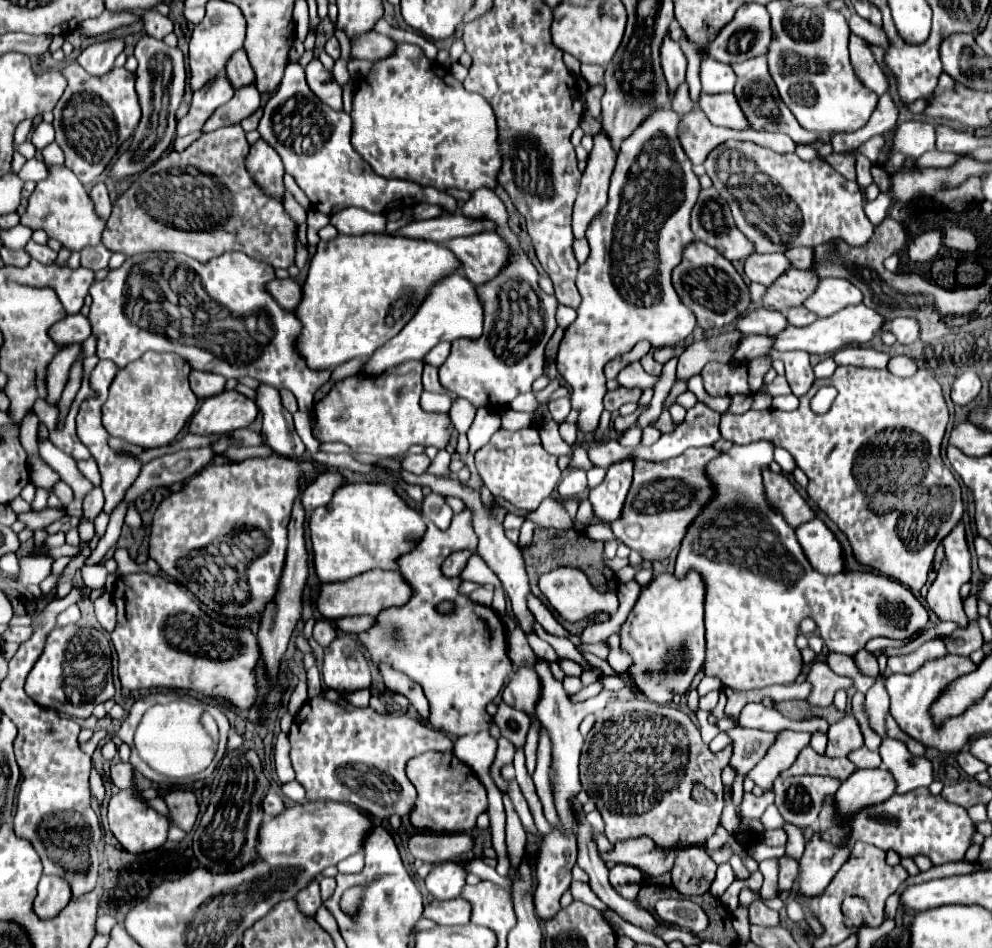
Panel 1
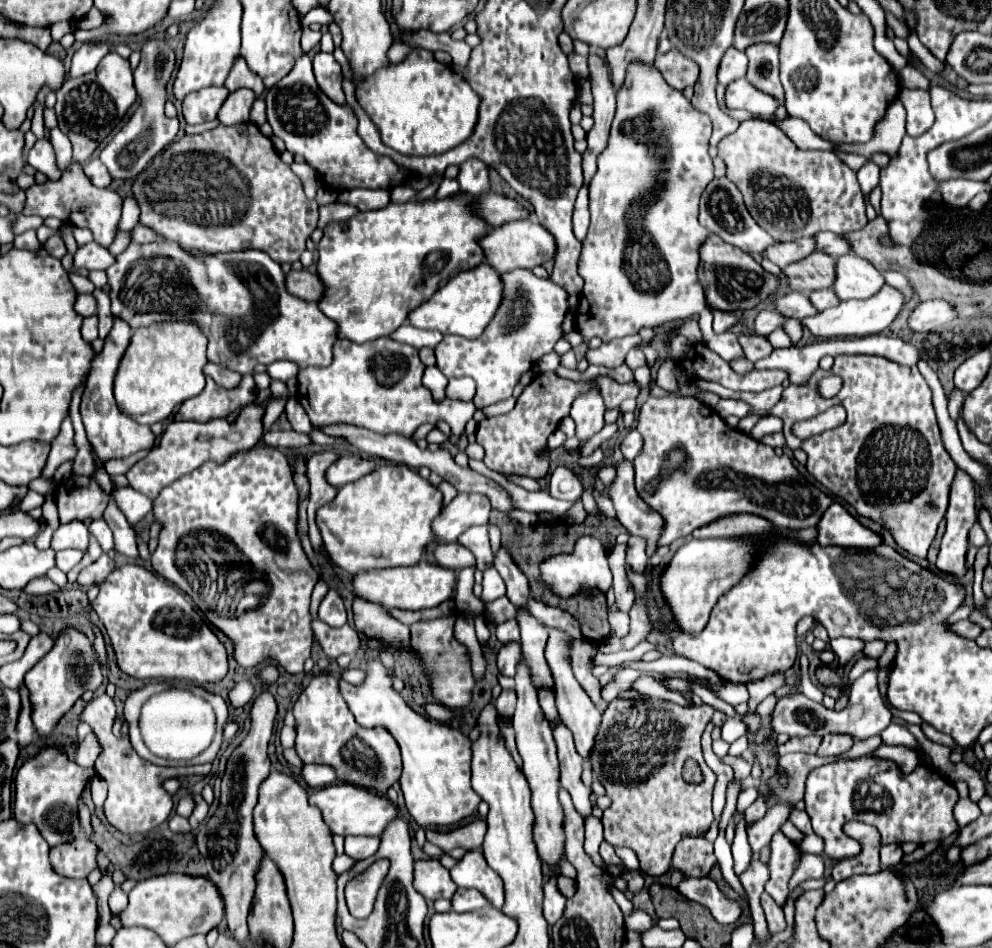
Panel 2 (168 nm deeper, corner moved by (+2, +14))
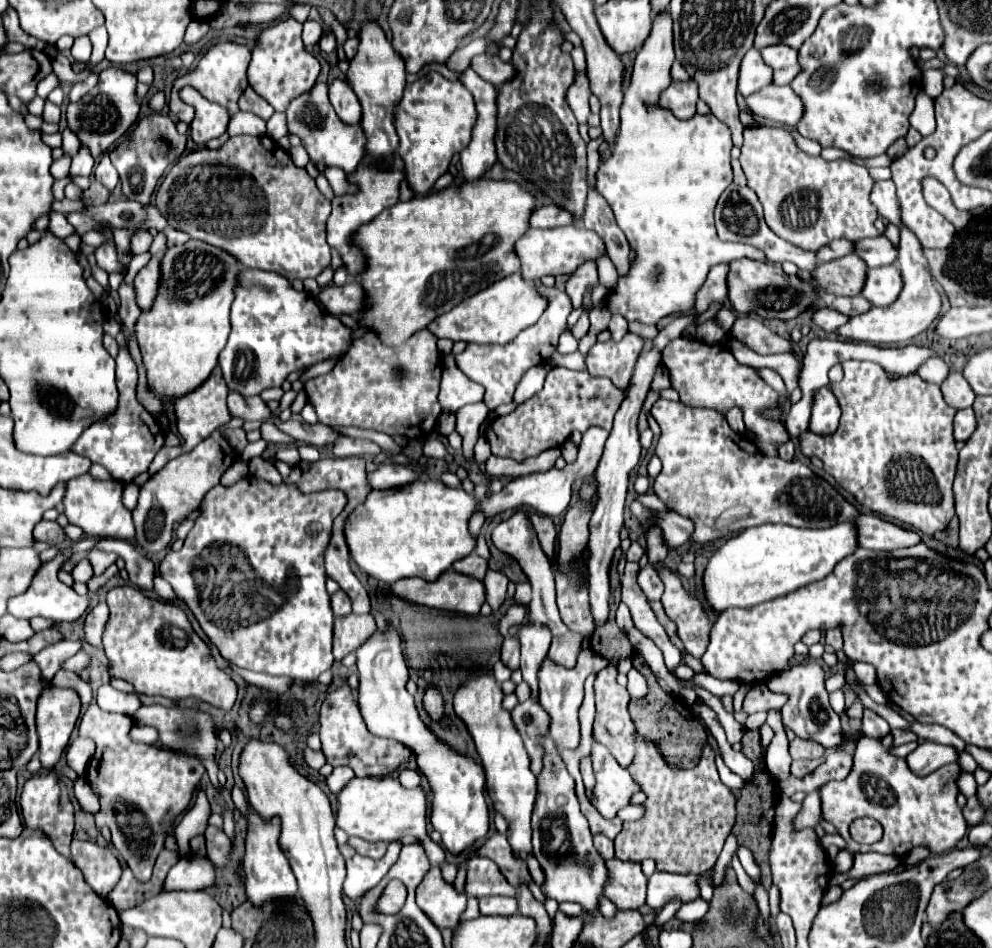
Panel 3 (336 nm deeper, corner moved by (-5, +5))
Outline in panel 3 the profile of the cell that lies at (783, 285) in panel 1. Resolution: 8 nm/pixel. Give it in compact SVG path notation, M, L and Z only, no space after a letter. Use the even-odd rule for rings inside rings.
M857 255L821 263L813 271L815 283L831 295L859 295L863 289L863 277L867 277L867 265Z

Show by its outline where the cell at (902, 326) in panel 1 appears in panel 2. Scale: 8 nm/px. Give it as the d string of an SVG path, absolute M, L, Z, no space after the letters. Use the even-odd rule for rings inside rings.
M928 300L918 304L908 316L908 328L914 332L930 332L932 328L946 324L956 314L944 300Z

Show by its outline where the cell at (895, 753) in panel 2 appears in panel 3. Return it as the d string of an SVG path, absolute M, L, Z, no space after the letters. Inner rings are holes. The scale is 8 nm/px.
M925 741L907 757L907 763L917 775L925 775L925 773L933 773L935 769L947 763L955 763L957 759L959 759L959 751L955 747Z

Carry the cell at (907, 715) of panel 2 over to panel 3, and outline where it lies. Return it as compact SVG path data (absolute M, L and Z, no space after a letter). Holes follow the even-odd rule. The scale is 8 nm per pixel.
M917 722L911 725L910 729L925 740L954 746L960 752L963 752L964 747L967 746L960 737L939 724L924 725Z

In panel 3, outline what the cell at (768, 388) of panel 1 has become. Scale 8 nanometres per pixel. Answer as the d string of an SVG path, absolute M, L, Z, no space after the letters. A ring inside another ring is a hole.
M681 335L673 341L669 341L669 345L663 349L663 365L669 373L671 387L681 397L681 403L687 403L689 407L715 409L723 415L733 407L743 409L743 421L745 421L747 429L759 437L757 447L765 455L775 457L777 455L775 445L789 441L789 433L781 421L763 417L763 411L775 409L779 405L777 391L771 389L757 375L755 367L741 365L725 345L721 345L721 343L709 345L709 343L699 341L697 337L683 337Z

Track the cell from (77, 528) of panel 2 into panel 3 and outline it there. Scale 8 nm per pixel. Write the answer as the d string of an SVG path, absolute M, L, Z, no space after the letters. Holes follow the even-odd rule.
M57 555L49 563L43 563L39 567L39 573L35 573L29 589L17 597L11 597L11 601L7 603L7 611L19 619L31 619L31 617L47 617L53 621L77 621L77 619L81 619L89 611L91 599L79 597L71 587L59 580L59 569L67 557L69 555Z

